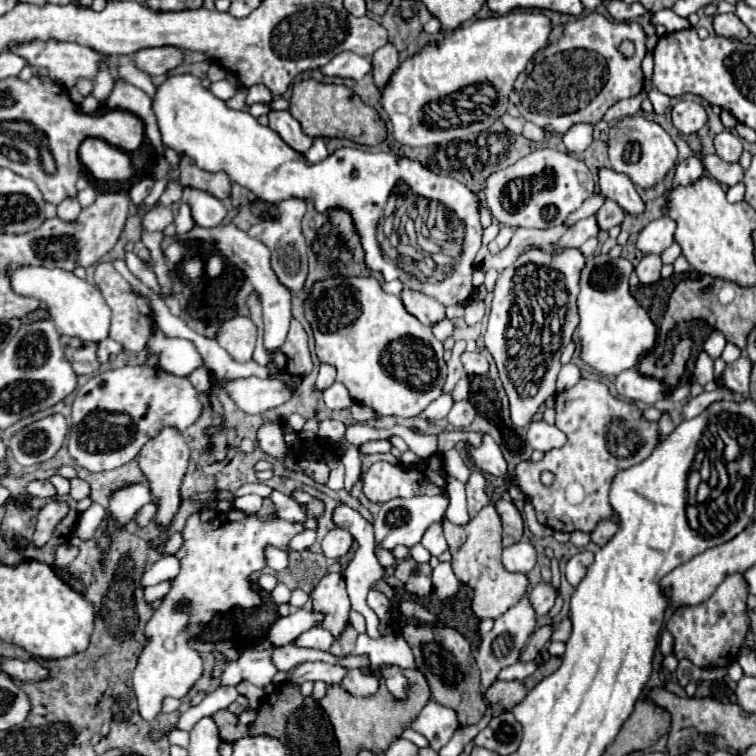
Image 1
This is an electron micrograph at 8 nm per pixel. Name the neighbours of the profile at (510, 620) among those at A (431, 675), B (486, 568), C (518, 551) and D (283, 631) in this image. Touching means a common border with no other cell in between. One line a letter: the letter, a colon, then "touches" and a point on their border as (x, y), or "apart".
A: touches (477, 668)
B: touches (509, 608)
C: apart
D: apart

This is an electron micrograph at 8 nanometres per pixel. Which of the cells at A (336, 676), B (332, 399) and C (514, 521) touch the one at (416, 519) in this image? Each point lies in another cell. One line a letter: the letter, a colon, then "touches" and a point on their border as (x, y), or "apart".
A: apart
B: apart
C: apart

